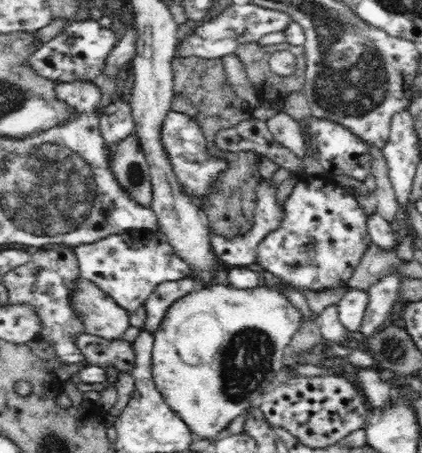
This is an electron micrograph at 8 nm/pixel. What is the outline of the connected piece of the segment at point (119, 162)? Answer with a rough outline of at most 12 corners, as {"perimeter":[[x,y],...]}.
{"perimeter":[[136,132],[111,163],[136,202],[151,207],[152,178]]}

